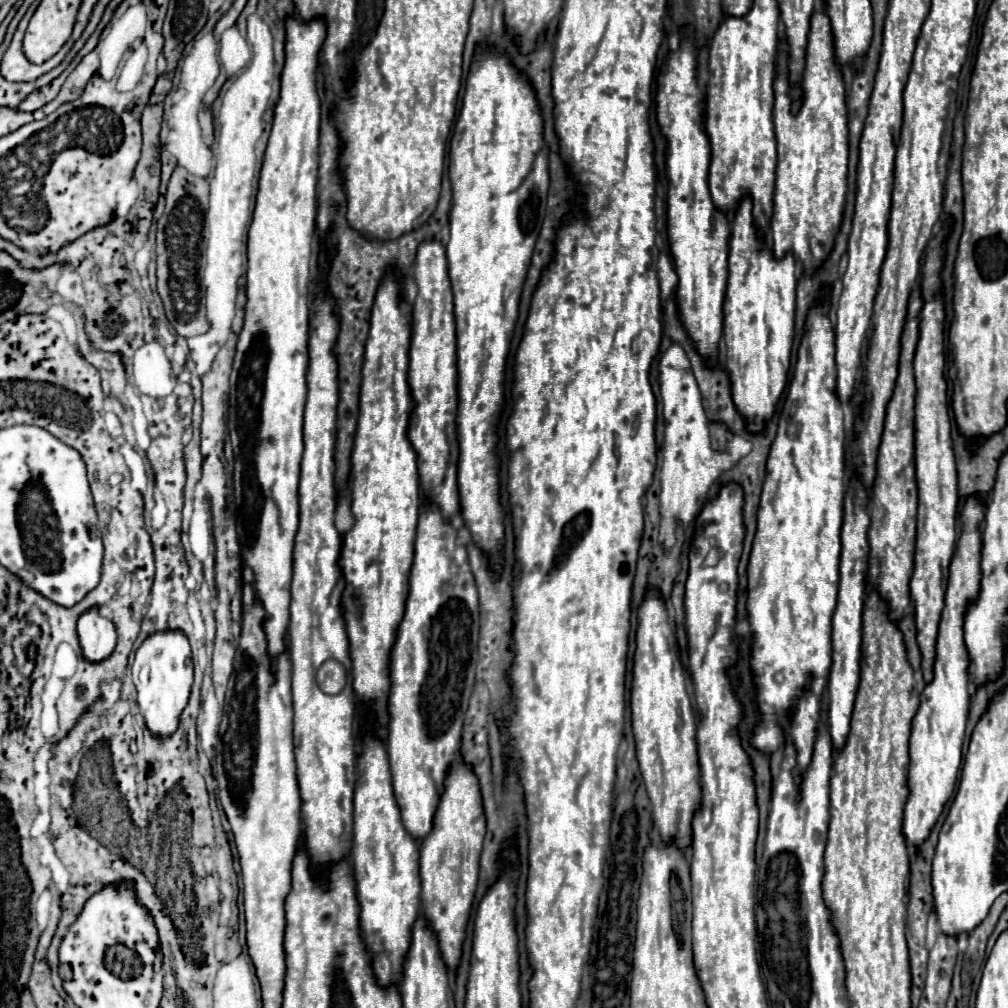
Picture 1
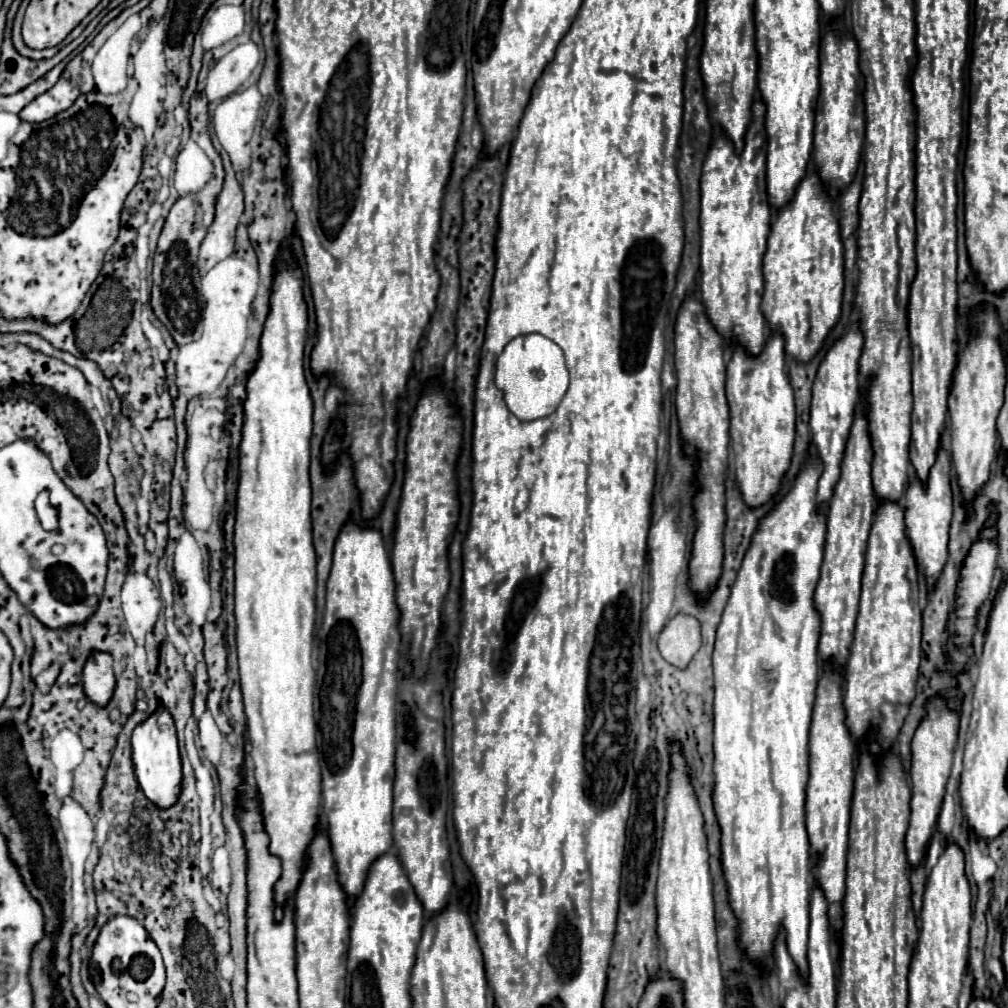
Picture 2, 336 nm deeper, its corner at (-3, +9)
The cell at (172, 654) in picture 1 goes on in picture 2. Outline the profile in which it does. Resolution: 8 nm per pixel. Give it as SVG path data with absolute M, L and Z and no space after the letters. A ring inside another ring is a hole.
M157 708L157 712L151 718L147 718L143 724L135 728L131 744L133 744L131 760L139 788L143 790L147 800L153 802L157 808L171 808L179 798L179 790L183 782L181 756L177 748L177 734L171 714L165 708Z

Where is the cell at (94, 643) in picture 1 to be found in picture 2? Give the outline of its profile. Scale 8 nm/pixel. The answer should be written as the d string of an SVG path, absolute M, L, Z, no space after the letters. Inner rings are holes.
M93 652L83 668L83 690L85 696L97 704L107 706L115 690L115 674L113 674L113 658L107 652Z

